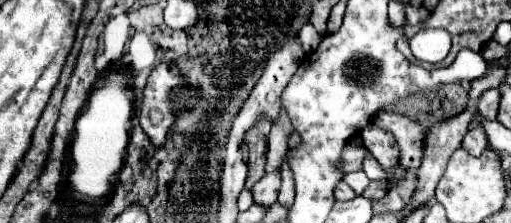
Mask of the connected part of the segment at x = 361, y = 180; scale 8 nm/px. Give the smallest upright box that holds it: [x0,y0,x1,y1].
[345,170,369,196]

